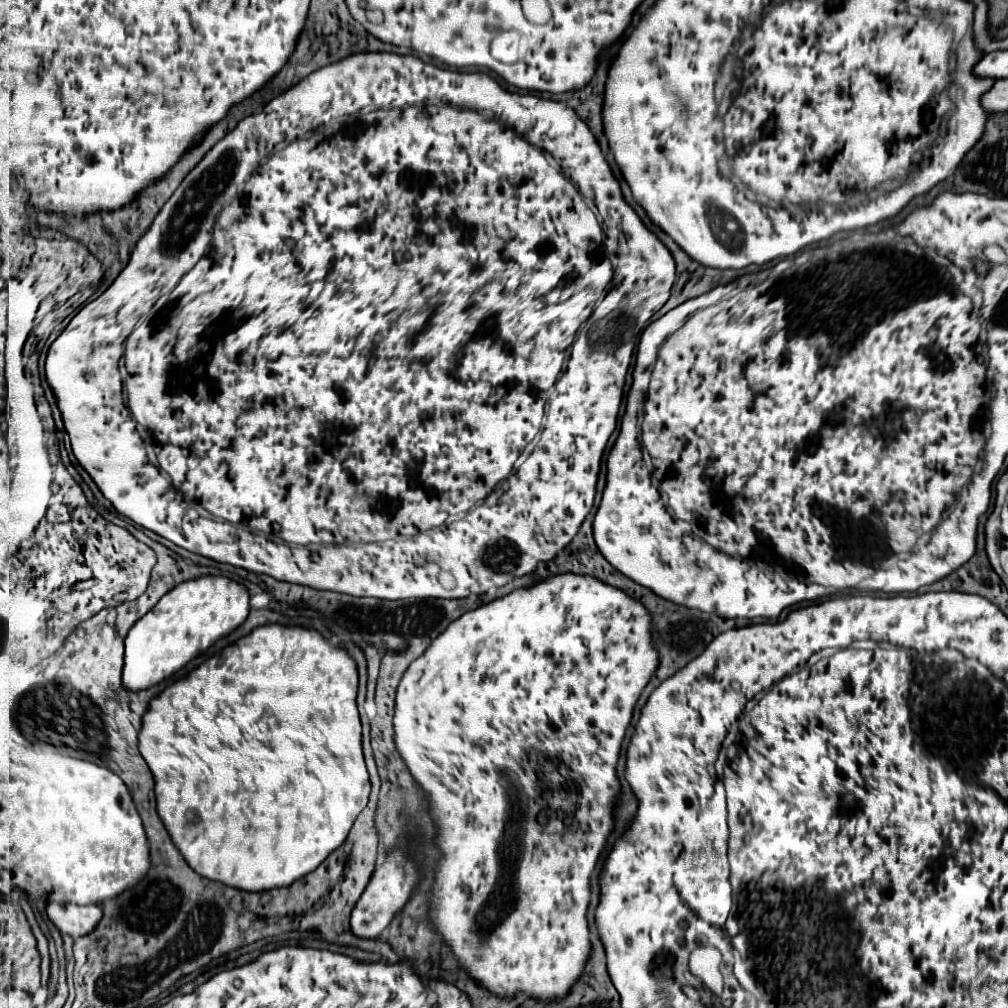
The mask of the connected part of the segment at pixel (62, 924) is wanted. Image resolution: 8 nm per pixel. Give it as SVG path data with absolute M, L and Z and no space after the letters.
M51 902L47 906L47 916L49 920L61 930L61 934L69 934L73 938L89 934L97 922L101 920L101 908L97 904L59 904Z

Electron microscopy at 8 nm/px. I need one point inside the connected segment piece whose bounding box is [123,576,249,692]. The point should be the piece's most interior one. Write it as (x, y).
(190, 619)

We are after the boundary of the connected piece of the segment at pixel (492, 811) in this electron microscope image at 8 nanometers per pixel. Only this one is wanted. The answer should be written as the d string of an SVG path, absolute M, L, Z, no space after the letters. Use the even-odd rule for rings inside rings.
M559 574L557 578L547 578L545 582L535 584L533 588L515 590L509 596L493 600L477 610L465 612L457 622L451 622L445 634L439 634L429 646L429 650L425 650L425 654L421 654L405 672L397 688L395 700L395 744L415 780L421 782L421 786L431 794L433 816L439 824L439 834L435 842L443 852L443 860L437 870L437 884L433 886L435 900L431 904L431 918L437 922L437 930L443 934L445 942L451 944L453 952L459 956L467 972L473 974L473 978L479 980L485 988L507 988L507 994L515 994L515 990L525 990L531 998L553 1000L569 992L571 982L579 978L583 964L587 964L591 950L585 918L589 904L589 876L595 868L599 852L605 846L607 834L611 833L614 826L611 806L613 798L619 792L619 780L615 776L619 748L631 722L633 706L641 696L641 690L645 688L655 666L657 650L653 650L649 638L649 612L643 608L643 604L613 586L597 582L595 578ZM539 774L545 776L543 784L547 786L547 791L539 786ZM569 814L573 814L575 822L559 834L549 834L541 822L543 815L552 817Z

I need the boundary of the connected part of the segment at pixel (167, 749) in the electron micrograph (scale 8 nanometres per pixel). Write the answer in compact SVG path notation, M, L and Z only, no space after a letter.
M279 624L255 628L255 632L251 632L249 636L241 638L237 644L221 652L221 664L217 658L219 654L211 656L189 676L165 688L159 696L151 700L149 710L145 712L143 726L139 732L139 752L145 758L155 778L157 814L163 820L173 844L177 846L185 862L203 878L245 892L265 892L273 888L285 888L301 880L309 872L313 872L331 852L335 852L347 840L357 816L369 802L371 782L363 760L361 722L355 704L357 668L345 650L329 646L327 640L315 630L299 626L279 626Z

